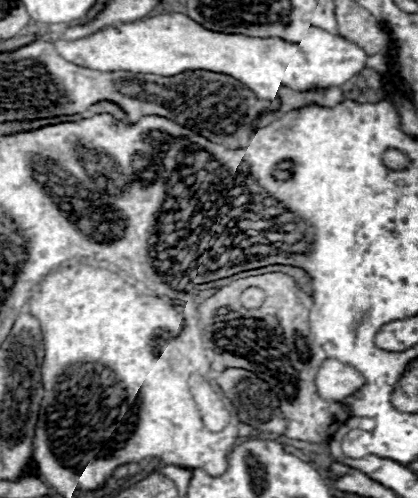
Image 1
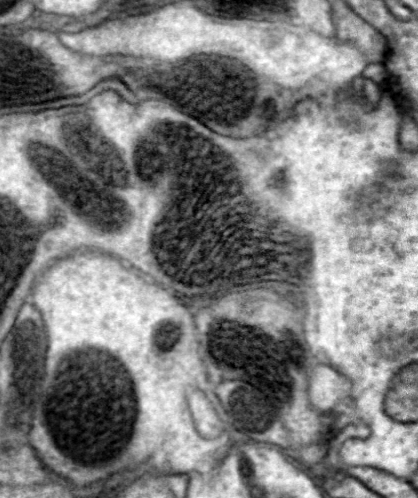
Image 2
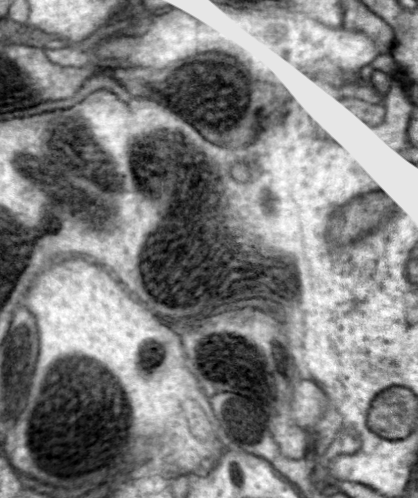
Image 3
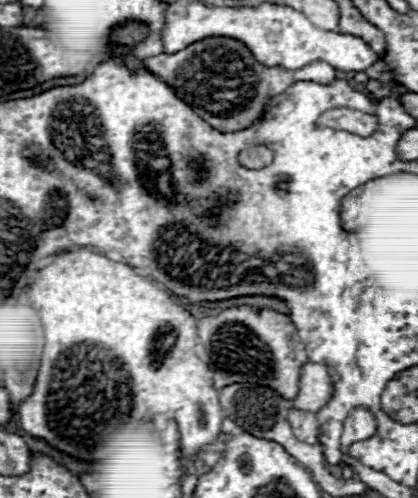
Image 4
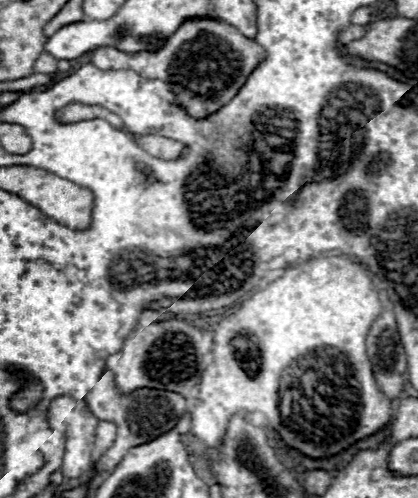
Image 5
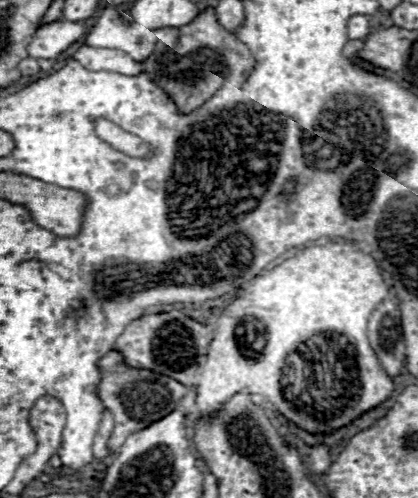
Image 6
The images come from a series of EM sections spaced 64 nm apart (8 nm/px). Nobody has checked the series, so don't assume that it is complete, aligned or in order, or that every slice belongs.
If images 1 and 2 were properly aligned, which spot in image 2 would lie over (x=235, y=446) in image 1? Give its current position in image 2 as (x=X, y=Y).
(x=230, y=455)

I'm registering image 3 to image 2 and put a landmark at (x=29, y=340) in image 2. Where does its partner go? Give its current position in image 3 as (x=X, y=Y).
(x=23, y=347)

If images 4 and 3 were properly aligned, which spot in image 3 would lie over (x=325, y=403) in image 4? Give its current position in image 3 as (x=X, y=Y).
(x=311, y=419)

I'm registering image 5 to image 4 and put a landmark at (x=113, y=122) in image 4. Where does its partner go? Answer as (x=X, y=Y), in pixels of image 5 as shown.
(x=313, y=114)

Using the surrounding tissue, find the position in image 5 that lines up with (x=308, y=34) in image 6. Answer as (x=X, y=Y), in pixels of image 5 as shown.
(x=309, y=21)

